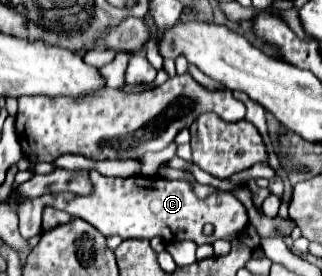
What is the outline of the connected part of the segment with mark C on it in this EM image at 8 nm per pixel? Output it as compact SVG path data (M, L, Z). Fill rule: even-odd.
M91 170L93 192L79 196L73 192L45 194L37 200L21 200L19 208L19 234L23 238L33 238L41 232L41 216L47 206L55 210L65 210L73 218L81 218L95 226L103 236L119 234L121 238L147 238L161 236L165 242L173 240L193 240L195 244L213 244L217 238L237 238L247 226L247 210L233 196L215 192L207 198L197 198L193 184L187 180L163 180L159 176L129 176L129 178L107 178ZM213 224L213 234L203 234L203 226Z

